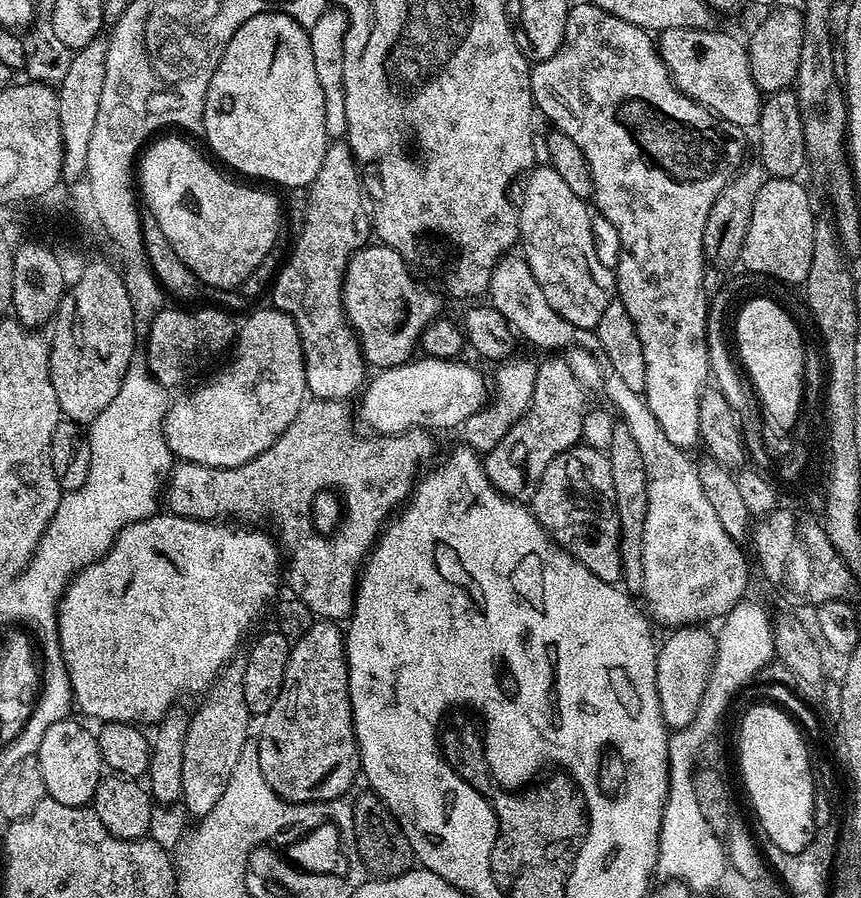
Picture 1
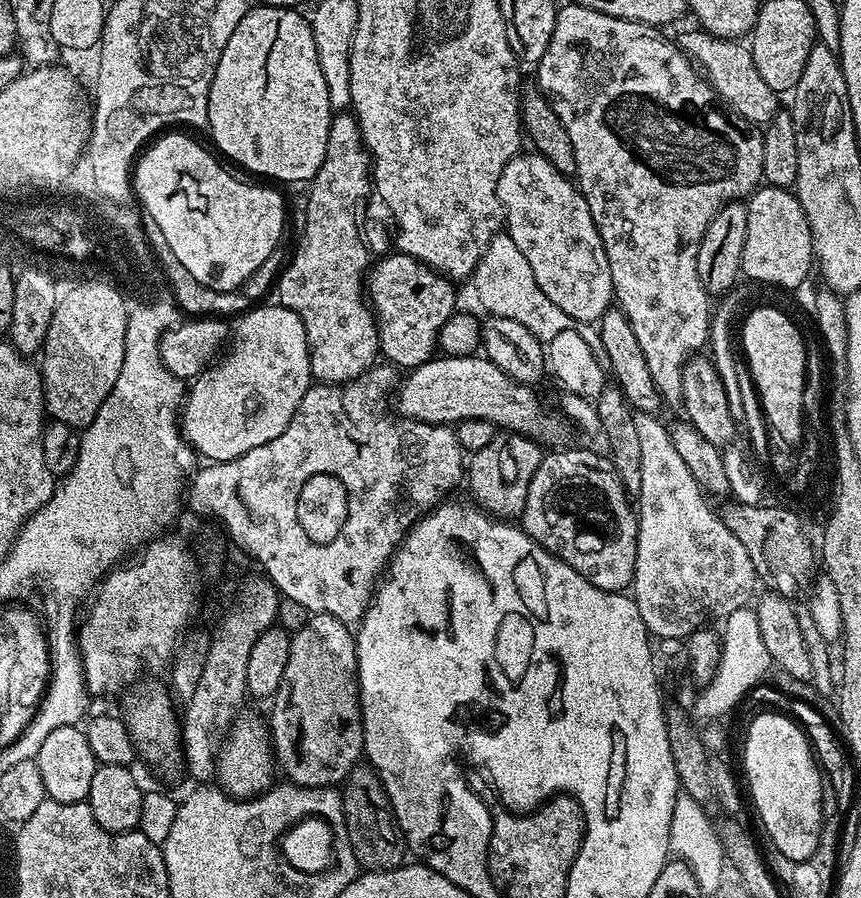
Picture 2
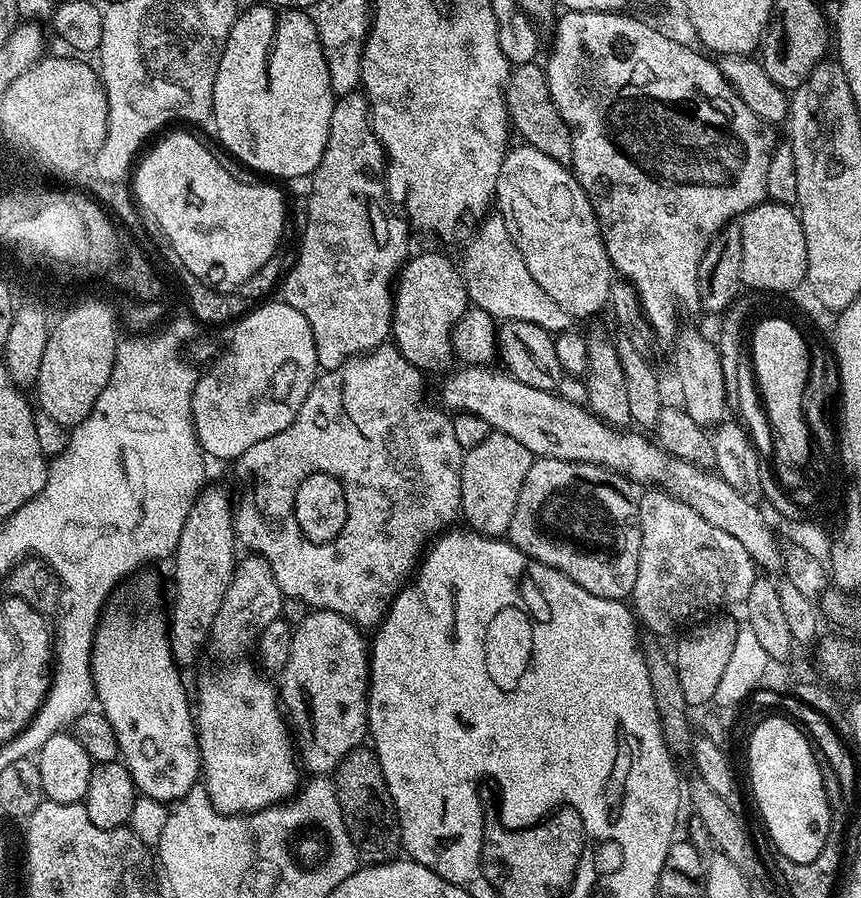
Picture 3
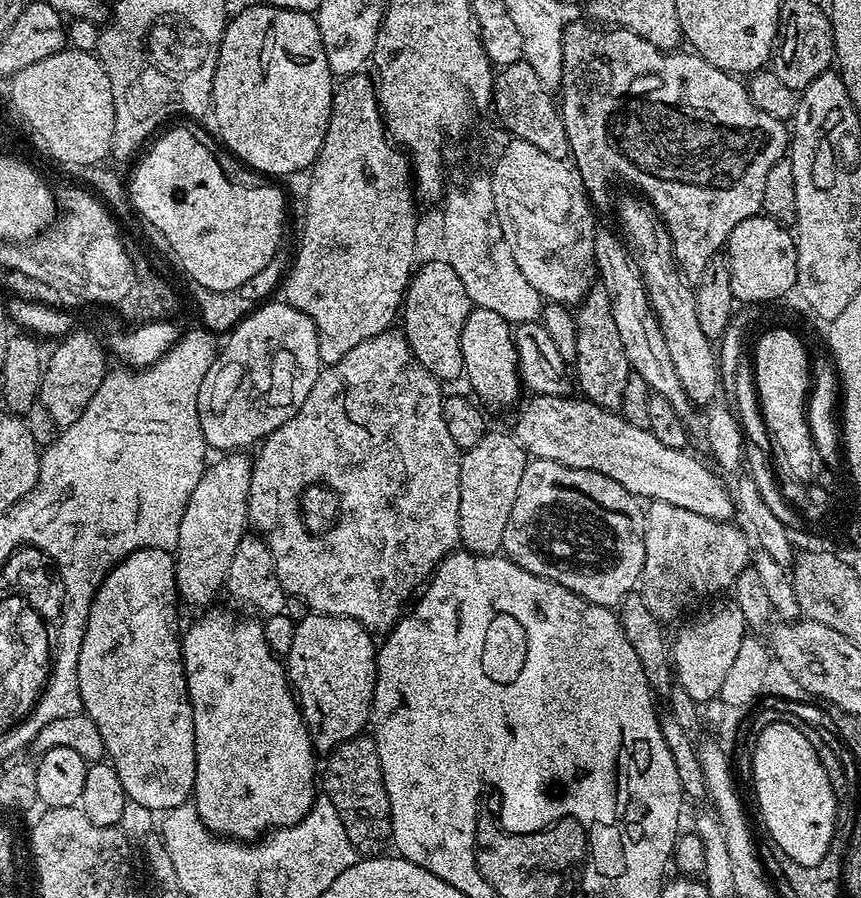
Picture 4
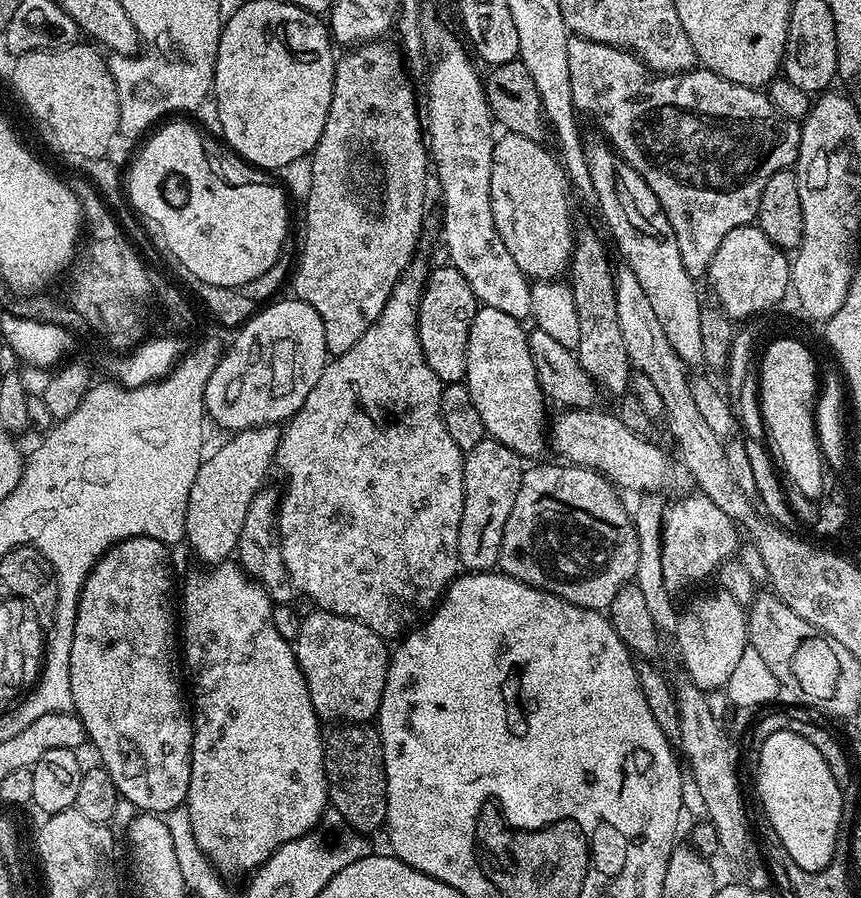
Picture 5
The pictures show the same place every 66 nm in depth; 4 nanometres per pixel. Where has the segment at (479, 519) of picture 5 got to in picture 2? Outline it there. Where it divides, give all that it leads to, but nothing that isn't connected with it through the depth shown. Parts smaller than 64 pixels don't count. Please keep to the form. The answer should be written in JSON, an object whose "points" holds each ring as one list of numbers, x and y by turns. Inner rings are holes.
{"points":[[497,431,496,437,482,450,471,453,466,464,466,484,472,491,471,499,485,512,497,518,516,518,526,506,527,487,539,466,541,445,517,432]]}

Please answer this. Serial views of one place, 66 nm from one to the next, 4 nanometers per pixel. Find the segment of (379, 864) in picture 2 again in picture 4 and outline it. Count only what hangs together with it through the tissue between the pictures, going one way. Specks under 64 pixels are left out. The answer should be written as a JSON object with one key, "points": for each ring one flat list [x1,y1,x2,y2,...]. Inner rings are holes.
{"points":[[361,734,354,738,350,738,346,742,339,744,338,747,333,748,331,752,327,753,326,760,328,760,328,769,326,769,325,772,323,769,322,772,322,792,323,795,332,800,334,810,337,811,338,818,341,819,341,824,344,827,344,835,350,838,350,842,356,848,357,853,359,853,361,857,367,858,369,856,377,855,377,853,383,849,380,847,382,847,384,843,386,845,389,843,392,834,392,815,390,814,390,798,386,794,386,782,382,778,382,762,378,758,378,746,376,745,375,739,368,734]]}

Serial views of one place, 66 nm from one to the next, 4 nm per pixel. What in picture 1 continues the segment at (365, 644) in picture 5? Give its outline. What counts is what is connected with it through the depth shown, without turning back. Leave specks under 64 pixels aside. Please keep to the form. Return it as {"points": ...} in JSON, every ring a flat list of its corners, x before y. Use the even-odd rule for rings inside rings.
{"points":[[317,619,292,644,292,653,286,662,286,678,282,678,282,690,278,690,278,698,274,698,274,706,263,713,264,725,260,728,260,736,255,737,256,749,258,750,258,766,262,770,262,778,284,800,292,800,295,804,314,804,330,799,338,799,349,795,352,783,358,780,360,768,360,748,356,745,356,731,352,725,352,707,350,706,350,690,348,689,348,659,344,653,344,632,339,623,331,620]]}

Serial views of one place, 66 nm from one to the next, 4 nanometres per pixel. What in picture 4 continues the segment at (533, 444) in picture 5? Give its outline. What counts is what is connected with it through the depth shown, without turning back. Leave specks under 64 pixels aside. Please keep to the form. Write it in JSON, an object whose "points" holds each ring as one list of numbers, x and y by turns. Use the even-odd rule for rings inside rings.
{"points":[[473,307,472,313,466,318,466,326,462,326,462,362,464,376,472,383,477,396,475,399,481,405,508,408,521,399,522,381,514,328,506,318,502,318,502,314,494,314,494,310]]}

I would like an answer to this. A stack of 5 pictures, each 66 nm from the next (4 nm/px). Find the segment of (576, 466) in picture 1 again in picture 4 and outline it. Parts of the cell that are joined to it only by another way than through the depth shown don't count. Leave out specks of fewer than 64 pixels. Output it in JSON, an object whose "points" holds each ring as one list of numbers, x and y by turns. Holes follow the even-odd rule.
{"points":[[529,459,526,470,522,472,522,479,518,482,518,493,517,497,514,498,513,509,510,510,510,518,506,521,506,530,502,533,500,552,518,566,522,566,522,570,530,570,530,574,545,576,547,580,553,580,566,586,566,590,574,590,574,594,586,598,586,602,594,602,603,608,619,609,624,599,637,591,645,565,646,514,639,504,641,503,637,497,630,495,618,482,612,478,607,478,604,474,598,474,597,471,578,470,574,467,562,466,561,463,550,462,549,459]]}

